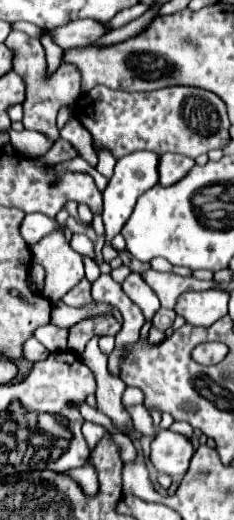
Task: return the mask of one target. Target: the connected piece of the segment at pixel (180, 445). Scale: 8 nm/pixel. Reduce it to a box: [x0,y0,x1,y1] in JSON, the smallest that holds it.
[150,429,194,477]

